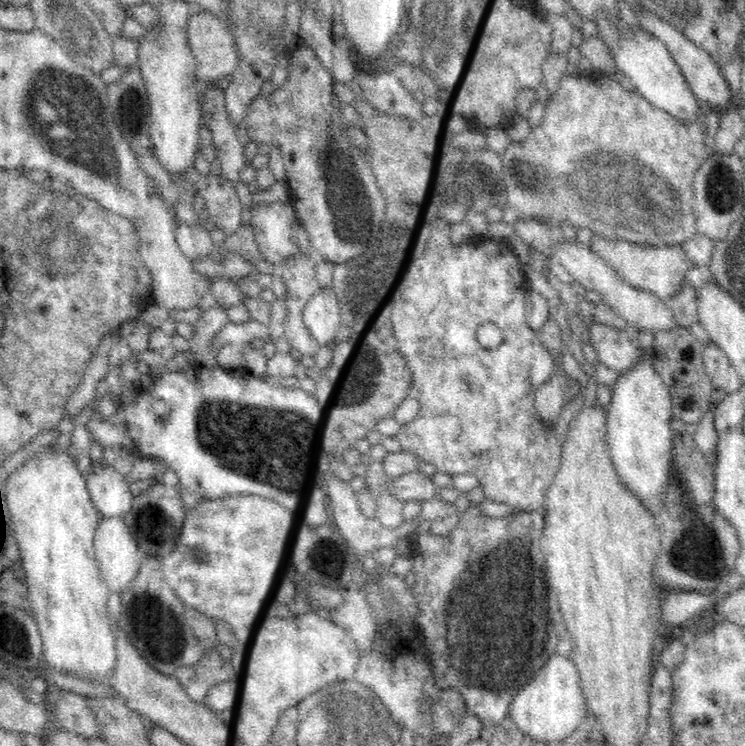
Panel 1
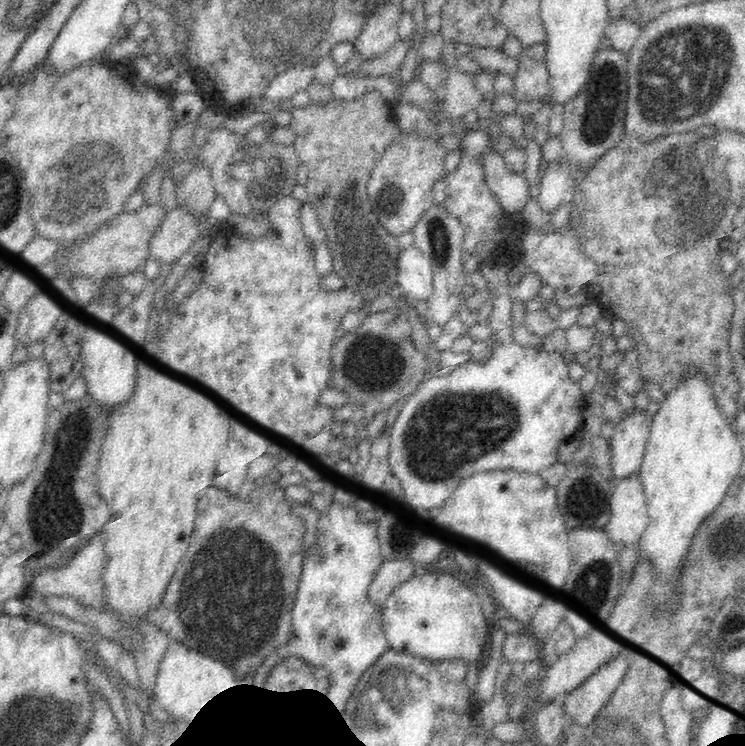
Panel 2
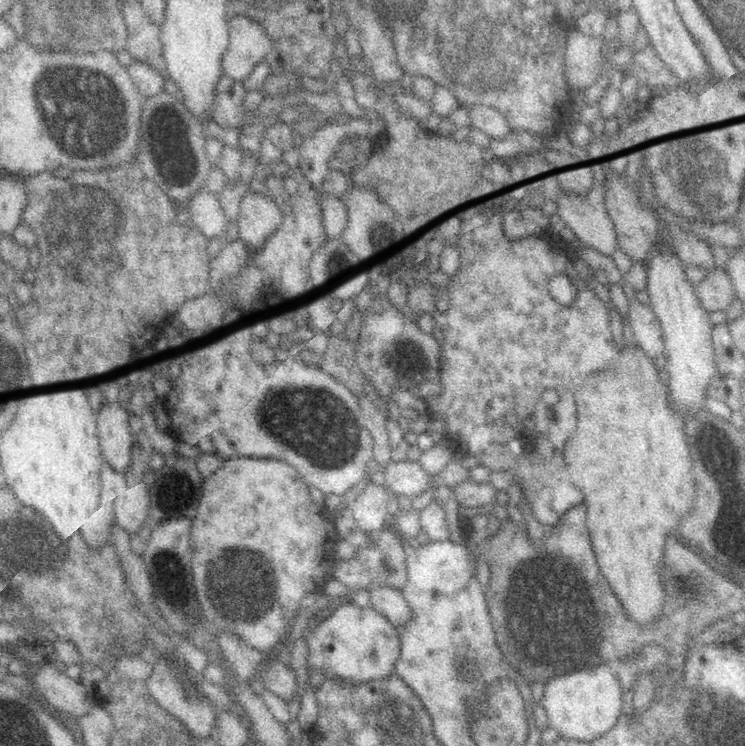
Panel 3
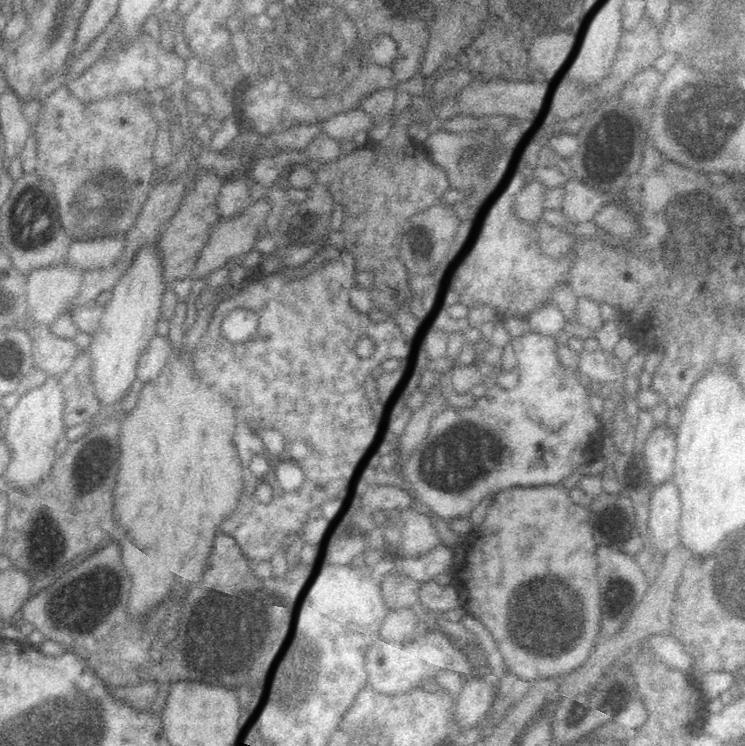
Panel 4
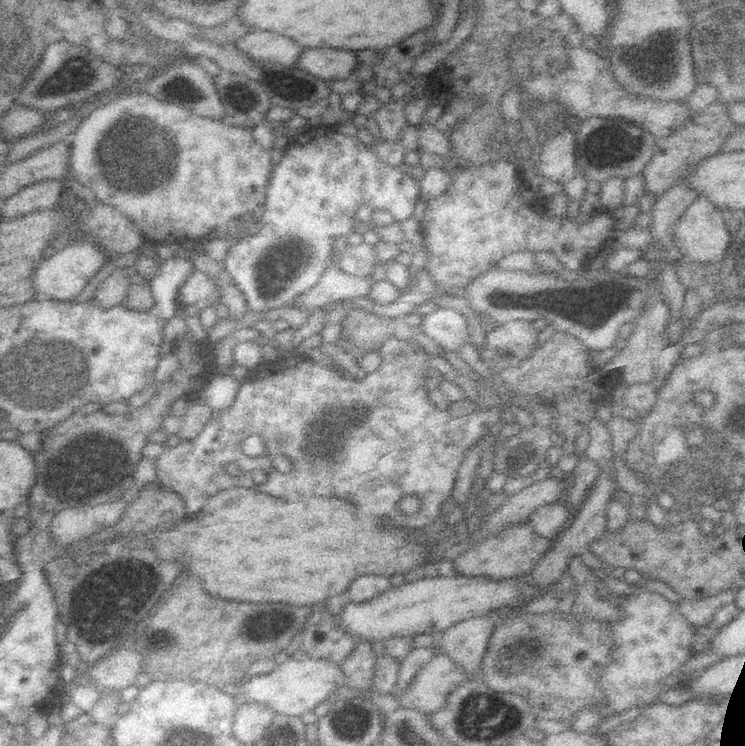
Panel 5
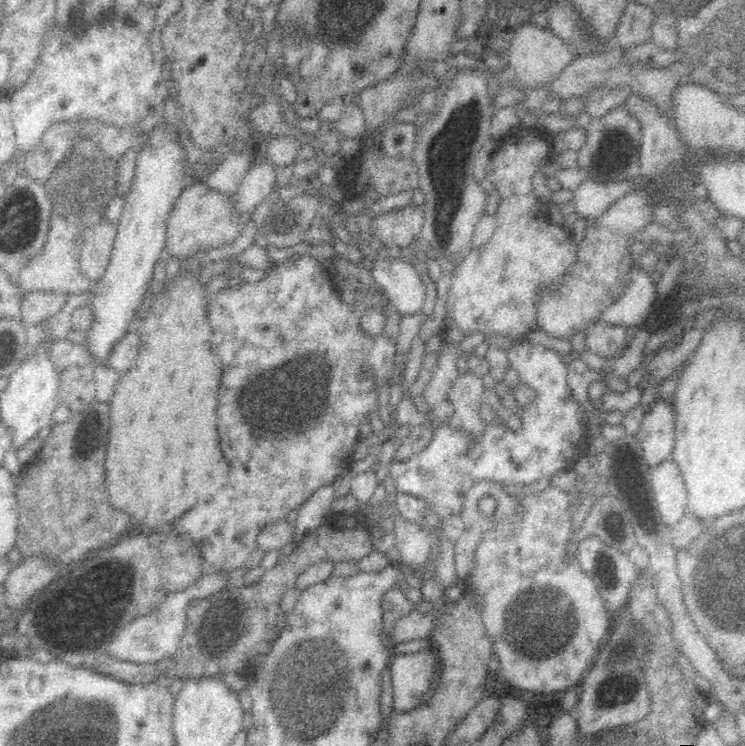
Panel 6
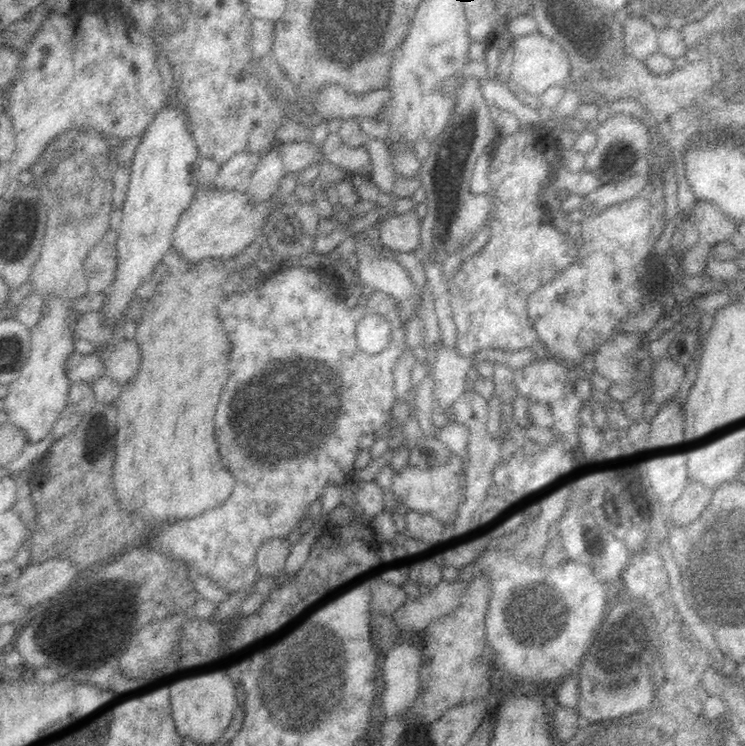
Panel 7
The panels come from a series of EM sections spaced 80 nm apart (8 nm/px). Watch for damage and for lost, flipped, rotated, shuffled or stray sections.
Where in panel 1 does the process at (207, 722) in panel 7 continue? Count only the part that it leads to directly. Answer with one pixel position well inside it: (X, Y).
(551, 706)

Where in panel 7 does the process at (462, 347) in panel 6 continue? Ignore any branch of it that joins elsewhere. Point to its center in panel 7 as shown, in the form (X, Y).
(449, 372)

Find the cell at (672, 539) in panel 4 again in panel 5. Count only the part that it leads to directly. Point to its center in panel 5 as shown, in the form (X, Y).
(274, 47)

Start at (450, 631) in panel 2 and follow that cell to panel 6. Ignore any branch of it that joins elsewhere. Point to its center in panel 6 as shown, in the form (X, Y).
(411, 674)

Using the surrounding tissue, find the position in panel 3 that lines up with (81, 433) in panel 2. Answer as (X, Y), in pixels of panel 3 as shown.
(713, 454)

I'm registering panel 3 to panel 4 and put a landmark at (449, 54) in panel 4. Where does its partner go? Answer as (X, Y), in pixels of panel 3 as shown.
(352, 45)

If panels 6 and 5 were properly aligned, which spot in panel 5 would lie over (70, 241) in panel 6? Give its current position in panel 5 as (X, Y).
(470, 663)

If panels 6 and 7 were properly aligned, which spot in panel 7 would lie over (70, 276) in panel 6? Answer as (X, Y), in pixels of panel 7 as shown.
(72, 281)

